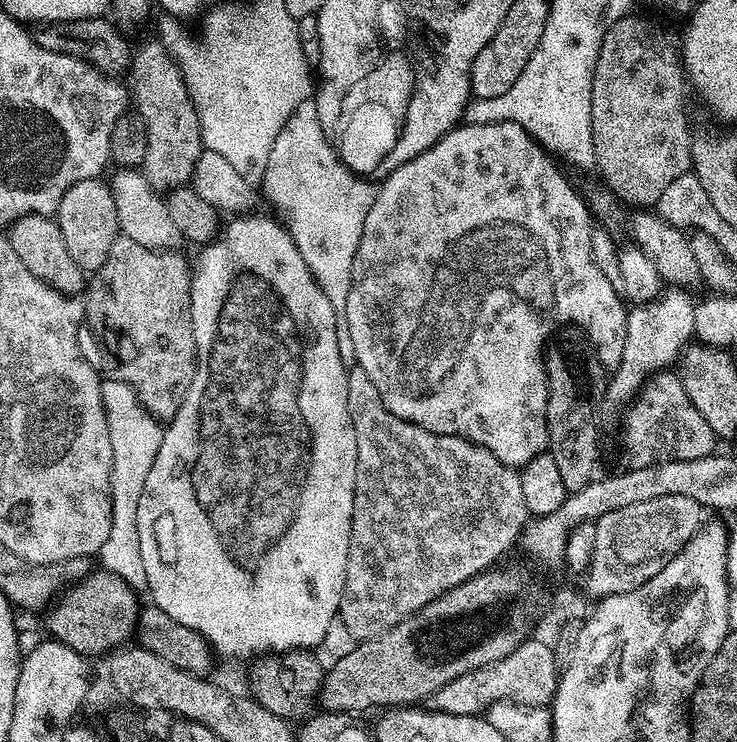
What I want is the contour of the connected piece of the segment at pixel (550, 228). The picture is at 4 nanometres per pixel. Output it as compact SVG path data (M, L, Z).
M498 122L497 124L464 124L463 126L451 128L442 139L434 142L434 146L430 146L422 154L410 158L405 164L398 166L398 170L389 172L387 176L379 181L376 197L374 198L374 206L370 206L370 214L366 214L366 222L362 226L362 238L358 242L358 254L354 254L354 266L352 267L352 277L350 278L350 294L346 297L346 322L350 326L350 339L354 342L356 364L362 370L366 370L366 374L370 374L370 382L374 382L374 386L378 389L378 394L382 394L382 402L390 410L390 414L394 414L411 424L422 426L434 434L450 434L451 436L466 438L470 442L490 450L490 454L494 454L494 458L498 458L503 464L509 464L510 467L517 470L528 464L530 458L545 452L548 446L548 375L544 369L542 349L549 339L550 331L548 332L548 328L544 324L556 324L555 326L572 325L579 328L580 331L588 335L588 341L595 348L597 358L609 370L614 370L622 362L622 352L626 342L626 322L628 321L629 309L626 307L617 285L598 267L594 260L594 254L592 253L593 215L589 212L589 208L578 191L577 185L572 185L560 173L559 167L561 168L561 165L536 143L534 137L521 124Z

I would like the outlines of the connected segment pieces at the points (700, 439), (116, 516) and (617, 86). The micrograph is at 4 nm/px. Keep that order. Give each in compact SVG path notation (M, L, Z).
M665 370L649 376L622 415L624 456L628 459L628 468L645 468L667 460L693 460L717 451L718 438L710 430L706 418L694 410L694 402L690 402L675 371Z
M105 379L100 389L106 410L106 426L110 426L112 521L110 534L106 542L102 542L98 553L99 567L113 572L132 588L144 590L148 583L146 569L142 567L142 554L138 550L138 498L142 498L142 486L146 486L150 466L154 466L154 458L158 458L158 446L162 446L165 425L144 409L138 394L126 382Z
M629 14L614 22L602 38L600 57L592 79L590 122L596 155L595 171L600 172L600 180L625 205L654 206L674 178L692 172L694 132L688 129L688 116L684 113L686 73L682 63L681 37L648 16L636 15Z

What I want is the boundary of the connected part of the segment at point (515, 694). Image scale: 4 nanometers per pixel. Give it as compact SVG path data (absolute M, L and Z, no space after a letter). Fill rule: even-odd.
M537 638L523 640L506 658L494 662L490 666L482 666L478 670L470 670L470 674L462 674L454 678L454 682L446 682L442 690L430 697L430 704L435 711L459 716L478 716L487 713L488 707L499 700L509 700L511 704L529 704L530 706L551 705L552 695L556 692L558 665L554 660L551 647Z

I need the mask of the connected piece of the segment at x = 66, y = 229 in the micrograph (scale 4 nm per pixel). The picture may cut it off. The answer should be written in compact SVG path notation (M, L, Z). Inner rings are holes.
M93 178L74 182L74 186L70 186L66 194L62 194L58 210L54 214L55 222L62 230L66 250L70 250L70 258L74 258L74 262L78 262L78 266L88 274L98 271L102 262L106 262L110 246L114 246L121 235L112 189L102 181L103 179Z

